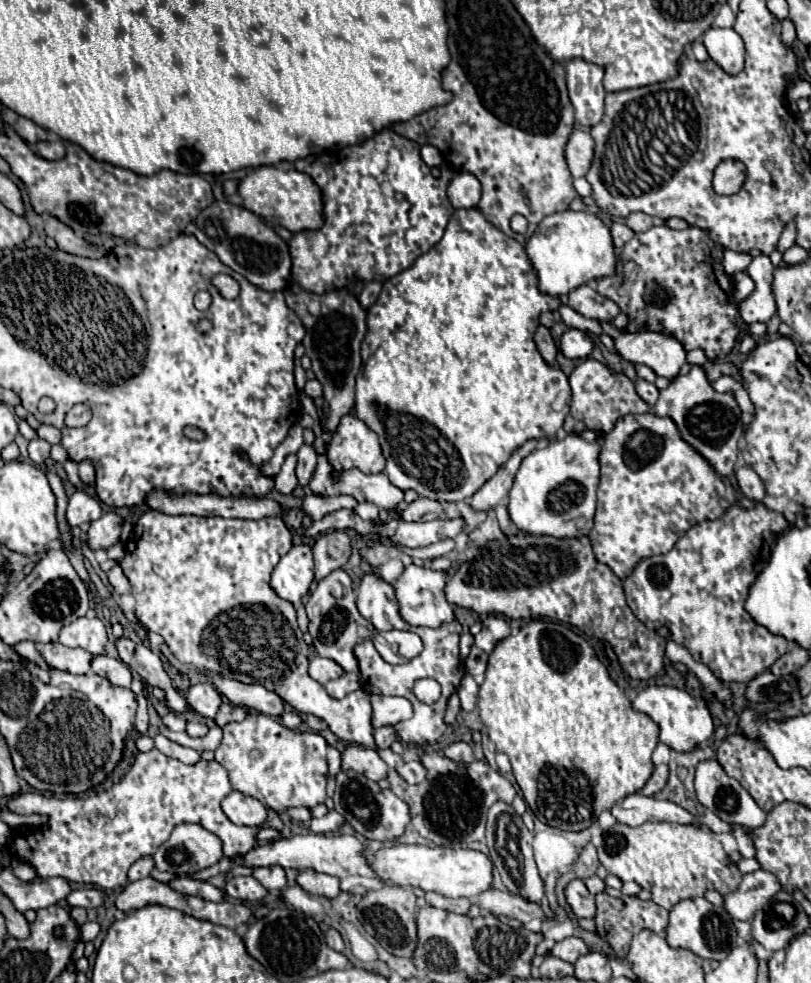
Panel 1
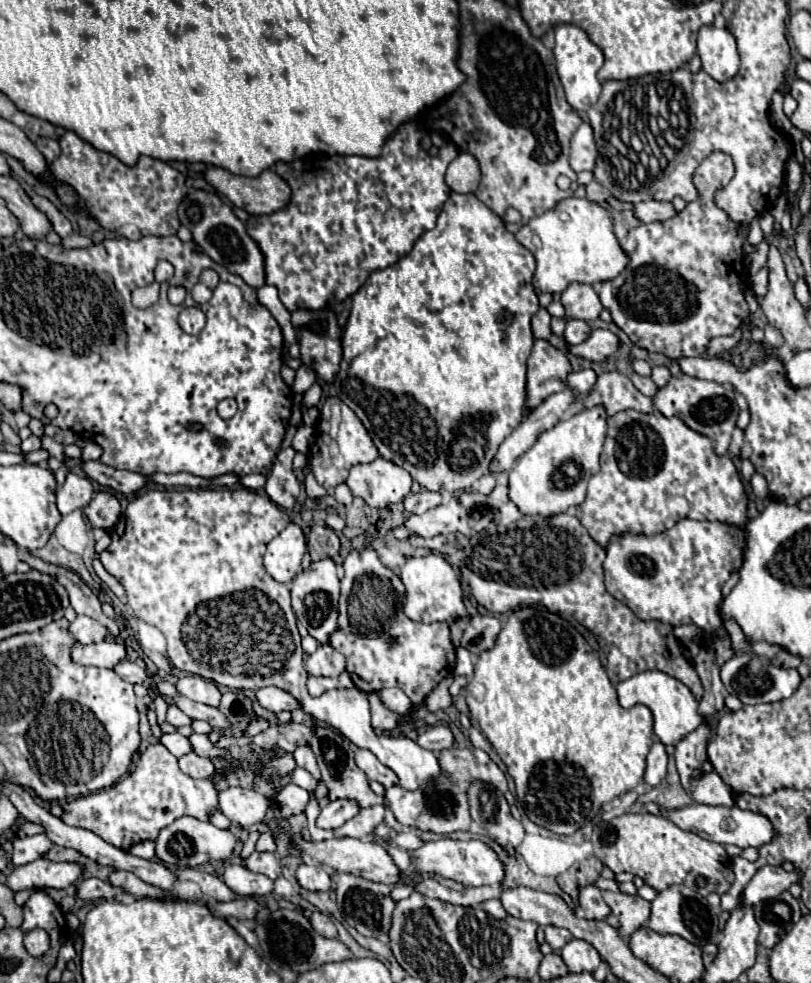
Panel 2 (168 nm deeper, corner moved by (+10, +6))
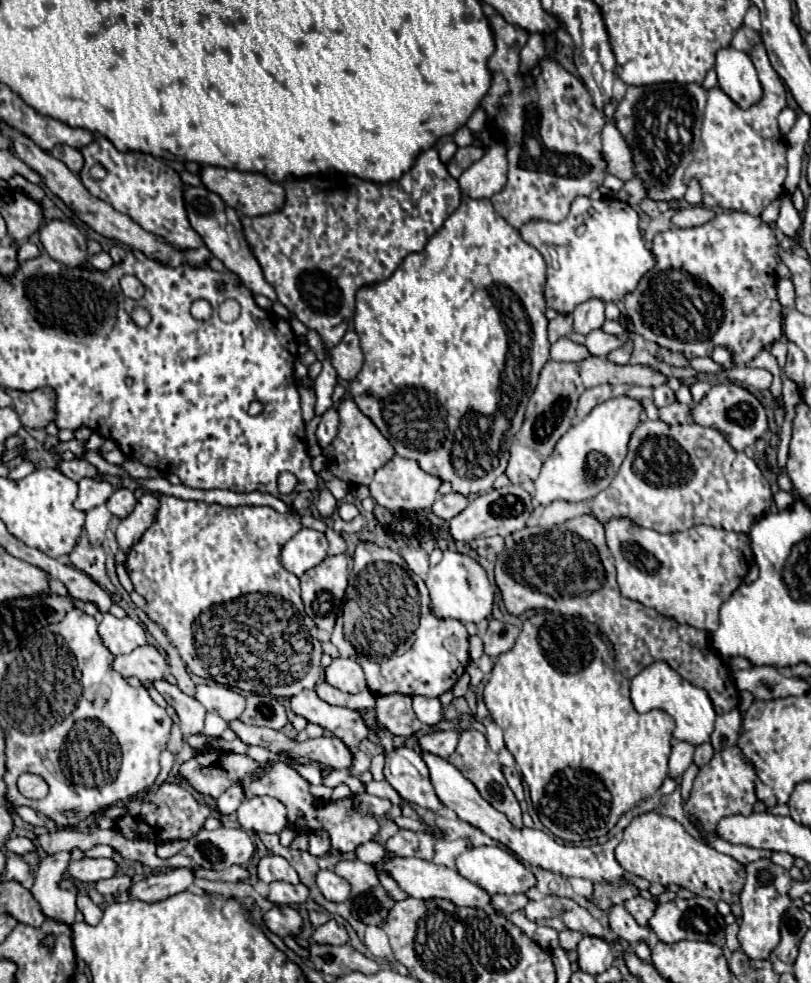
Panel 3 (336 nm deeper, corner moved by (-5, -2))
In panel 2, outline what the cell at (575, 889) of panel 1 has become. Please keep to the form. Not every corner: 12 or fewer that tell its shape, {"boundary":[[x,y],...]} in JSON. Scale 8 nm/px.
{"boundary":[[587,885],[579,905],[587,919],[607,919],[611,913],[603,891]]}

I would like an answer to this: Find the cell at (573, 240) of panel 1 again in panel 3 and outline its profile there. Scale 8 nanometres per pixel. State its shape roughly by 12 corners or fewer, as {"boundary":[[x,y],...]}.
{"boundary":[[577,197],[522,239],[558,247],[546,303],[560,313],[634,291],[654,255],[638,213]]}

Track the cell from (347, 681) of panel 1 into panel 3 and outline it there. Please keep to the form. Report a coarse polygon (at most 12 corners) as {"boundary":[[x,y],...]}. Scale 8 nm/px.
{"boundary":[[316,685],[316,693],[330,705],[346,707],[348,693],[328,685]]}

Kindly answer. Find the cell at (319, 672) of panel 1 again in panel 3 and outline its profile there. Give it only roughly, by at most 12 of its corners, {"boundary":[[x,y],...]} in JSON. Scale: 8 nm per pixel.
{"boundary":[[334,659],[326,681],[346,693],[366,689],[354,659]]}

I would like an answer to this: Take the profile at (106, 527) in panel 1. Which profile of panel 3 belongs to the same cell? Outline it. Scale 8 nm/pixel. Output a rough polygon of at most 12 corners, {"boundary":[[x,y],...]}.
{"boundary":[[118,489],[106,507],[118,519],[134,511],[136,497],[128,489]]}

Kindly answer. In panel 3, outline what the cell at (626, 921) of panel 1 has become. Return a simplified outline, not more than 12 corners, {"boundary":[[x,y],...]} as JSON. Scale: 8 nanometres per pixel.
{"boundary":[[638,895],[624,901],[624,907],[640,923],[656,911],[656,901]]}

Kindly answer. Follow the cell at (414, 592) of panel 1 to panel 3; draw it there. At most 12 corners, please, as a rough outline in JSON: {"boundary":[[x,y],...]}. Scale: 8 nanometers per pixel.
{"boundary":[[443,553],[426,587],[432,613],[478,623],[495,588],[474,559]]}

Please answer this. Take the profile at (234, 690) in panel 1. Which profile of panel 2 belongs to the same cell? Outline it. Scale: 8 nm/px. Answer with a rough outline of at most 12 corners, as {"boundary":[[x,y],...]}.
{"boundary":[[279,687],[257,689],[257,701],[273,713],[301,709]]}

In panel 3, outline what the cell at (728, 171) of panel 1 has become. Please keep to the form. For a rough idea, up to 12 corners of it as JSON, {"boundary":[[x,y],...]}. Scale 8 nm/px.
{"boundary":[[774,229],[654,237],[624,297],[646,341],[748,363],[782,335]]}

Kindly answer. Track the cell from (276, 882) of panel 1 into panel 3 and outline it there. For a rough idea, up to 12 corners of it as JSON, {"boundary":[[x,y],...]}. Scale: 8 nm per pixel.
{"boundary":[[280,855],[260,859],[264,883],[300,883],[292,865]]}

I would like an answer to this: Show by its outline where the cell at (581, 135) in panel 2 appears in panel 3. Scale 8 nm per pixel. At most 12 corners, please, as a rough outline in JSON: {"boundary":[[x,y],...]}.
{"boundary":[[606,123],[602,157],[606,173],[634,177],[632,153],[620,131]]}

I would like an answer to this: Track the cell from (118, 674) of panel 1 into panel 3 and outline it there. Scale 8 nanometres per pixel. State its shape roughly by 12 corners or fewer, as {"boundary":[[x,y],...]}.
{"boundary":[[152,681],[178,713],[184,737],[202,733],[206,709],[178,685]]}

